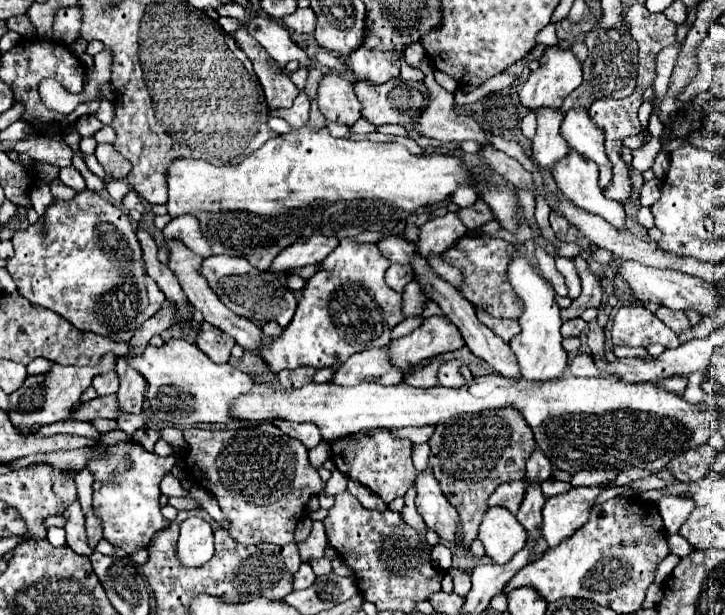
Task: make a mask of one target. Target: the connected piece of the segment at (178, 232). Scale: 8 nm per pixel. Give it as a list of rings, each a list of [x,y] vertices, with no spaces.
[[[180,216],[180,218],[170,220],[166,228],[162,230],[162,234],[168,240],[180,240],[188,250],[192,250],[194,254],[202,258],[212,254],[212,250],[208,248],[208,242],[200,234],[200,226],[194,216]]]

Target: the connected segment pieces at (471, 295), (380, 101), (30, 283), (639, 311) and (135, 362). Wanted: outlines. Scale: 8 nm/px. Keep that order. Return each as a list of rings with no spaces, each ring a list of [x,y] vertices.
[[[462,236],[448,252],[444,252],[452,266],[460,268],[464,272],[464,284],[460,286],[460,294],[472,302],[480,304],[490,310],[492,316],[498,318],[514,318],[520,314],[520,300],[516,300],[516,294],[512,292],[512,286],[508,284],[506,278],[506,266],[508,266],[508,256],[512,256],[512,244],[500,238],[490,238],[490,236]]]
[[[390,78],[382,86],[354,84],[354,90],[356,90],[358,100],[362,102],[362,118],[366,118],[368,122],[372,122],[376,128],[380,128],[384,124],[398,124],[398,126],[406,128],[406,132],[408,132],[410,138],[416,138],[416,140],[420,138],[420,132],[414,128],[414,120],[426,108],[426,96],[418,88],[406,84],[400,78]]]
[[[88,188],[78,192],[72,200],[52,200],[38,222],[30,224],[26,230],[14,232],[12,244],[14,256],[8,260],[6,270],[14,278],[20,296],[34,306],[42,306],[60,314],[80,332],[108,336],[112,332],[136,330],[144,320],[152,318],[166,300],[156,282],[142,268],[142,248],[130,218],[106,196]]]
[[[624,290],[622,294],[622,306],[618,308],[612,330],[610,330],[612,346],[650,346],[650,344],[662,344],[666,348],[678,346],[678,336],[672,332],[664,322],[656,320],[656,316],[642,304],[638,304],[636,298]]]
[[[182,338],[180,340],[170,340],[170,342],[166,342],[160,348],[148,346],[142,356],[132,358],[130,362],[132,362],[132,366],[136,370],[140,370],[142,376],[146,376],[146,382],[148,382],[148,402],[150,402],[152,414],[158,420],[166,422],[168,426],[174,426],[174,428],[180,428],[180,430],[192,428],[194,424],[202,424],[202,422],[234,422],[236,420],[232,416],[234,400],[238,396],[246,394],[254,386],[252,378],[246,372],[242,372],[242,370],[238,370],[238,368],[234,368],[230,364],[216,364],[216,362],[212,362],[196,344],[190,344],[190,342],[182,340]]]

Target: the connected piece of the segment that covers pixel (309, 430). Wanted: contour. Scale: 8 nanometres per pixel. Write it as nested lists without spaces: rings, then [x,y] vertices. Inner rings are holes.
[[[286,422],[286,424],[278,424],[278,428],[284,430],[284,434],[300,440],[308,450],[316,448],[324,438],[320,434],[320,428],[316,424],[304,422],[304,424],[296,424],[296,422]]]

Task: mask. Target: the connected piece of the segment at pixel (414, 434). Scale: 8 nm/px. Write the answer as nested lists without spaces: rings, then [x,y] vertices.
[[[424,426],[424,428],[390,428],[388,432],[396,438],[408,438],[412,444],[422,444],[432,436],[434,426]]]

